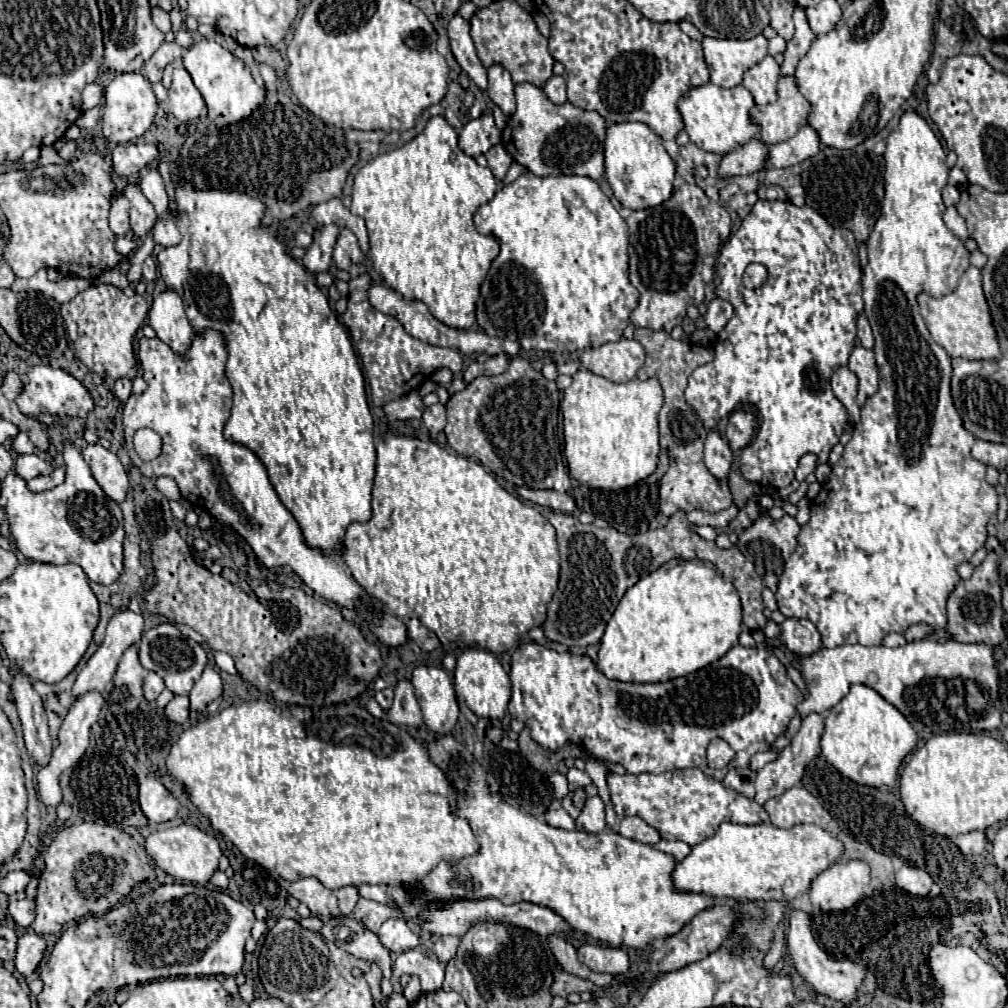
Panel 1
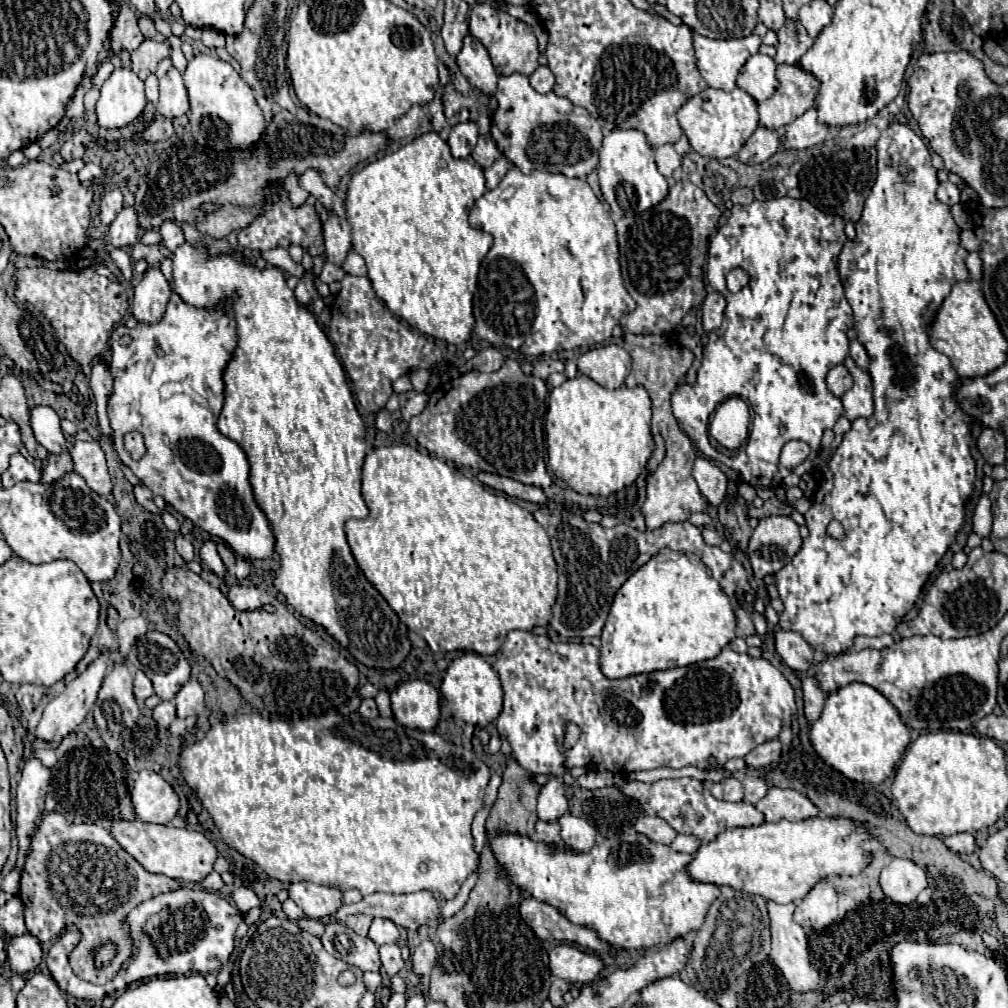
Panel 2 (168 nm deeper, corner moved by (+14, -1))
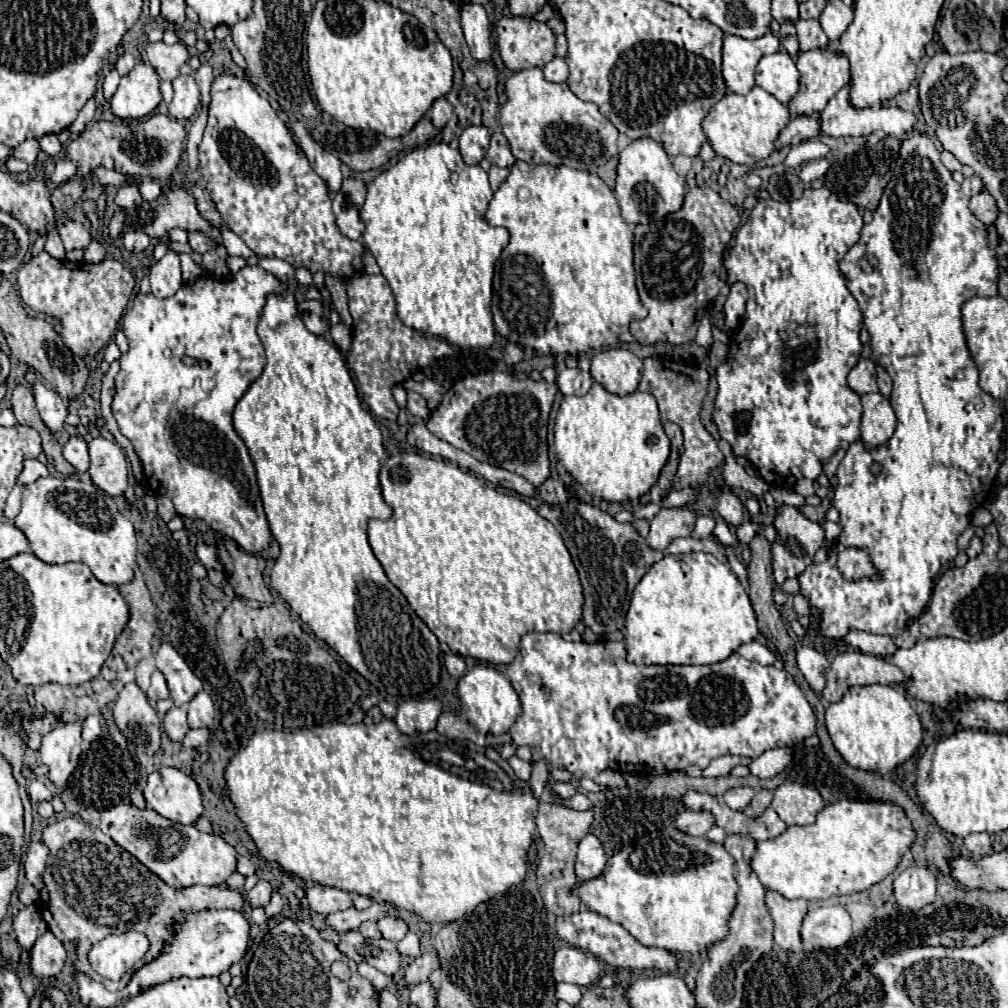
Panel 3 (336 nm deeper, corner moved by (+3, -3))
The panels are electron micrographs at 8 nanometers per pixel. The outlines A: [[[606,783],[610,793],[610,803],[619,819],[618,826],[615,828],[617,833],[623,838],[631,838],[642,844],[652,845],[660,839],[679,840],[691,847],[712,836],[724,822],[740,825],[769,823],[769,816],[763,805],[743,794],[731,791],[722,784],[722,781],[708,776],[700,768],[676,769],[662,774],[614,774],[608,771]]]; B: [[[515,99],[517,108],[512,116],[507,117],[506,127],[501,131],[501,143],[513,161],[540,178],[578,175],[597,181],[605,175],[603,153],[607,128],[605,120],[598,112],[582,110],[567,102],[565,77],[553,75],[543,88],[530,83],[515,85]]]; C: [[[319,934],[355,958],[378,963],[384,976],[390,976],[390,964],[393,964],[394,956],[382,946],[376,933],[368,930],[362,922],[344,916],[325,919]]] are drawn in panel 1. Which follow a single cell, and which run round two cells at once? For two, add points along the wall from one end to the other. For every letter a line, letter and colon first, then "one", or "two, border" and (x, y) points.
A: two, border (619, 819), (622, 816), (638, 815), (650, 824), (661, 838)
B: two, border (543, 88), (542, 90), (545, 95), (553, 103), (561, 104), (566, 100)
C: one

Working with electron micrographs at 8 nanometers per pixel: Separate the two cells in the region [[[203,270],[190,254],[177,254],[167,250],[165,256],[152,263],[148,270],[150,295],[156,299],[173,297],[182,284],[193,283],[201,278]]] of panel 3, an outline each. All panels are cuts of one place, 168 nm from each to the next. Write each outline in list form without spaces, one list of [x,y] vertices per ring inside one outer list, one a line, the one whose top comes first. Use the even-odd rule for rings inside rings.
[[[167,250],[161,260],[152,263],[147,274],[151,281],[150,295],[156,299],[173,297],[184,284],[180,267],[180,254]]]
[[[180,254],[180,267],[182,270],[182,281],[193,283],[202,277],[202,266],[196,264],[190,254]]]

